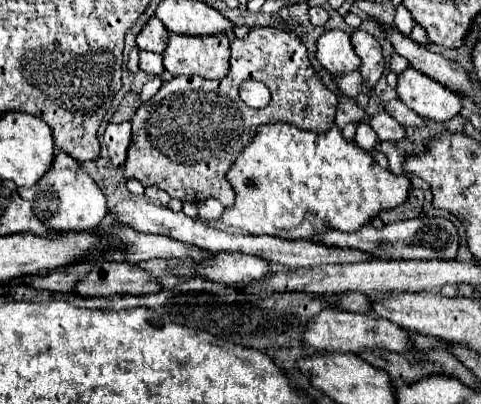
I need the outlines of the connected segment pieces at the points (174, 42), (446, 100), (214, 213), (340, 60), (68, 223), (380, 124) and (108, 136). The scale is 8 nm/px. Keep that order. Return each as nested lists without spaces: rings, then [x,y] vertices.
[[[170,34],[168,46],[162,54],[164,68],[174,76],[196,74],[218,80],[226,76],[230,60],[230,42],[226,34],[212,36],[182,36]]]
[[[410,66],[398,74],[396,92],[410,110],[436,122],[450,120],[462,108],[462,98],[456,92],[446,90],[442,84],[430,80],[426,74]]]
[[[214,198],[204,200],[204,202],[198,204],[198,218],[202,222],[216,222],[216,220],[220,220],[222,212],[224,212],[224,206],[218,200],[214,200]]]
[[[328,30],[318,38],[316,60],[334,74],[346,74],[360,66],[360,58],[354,52],[350,36],[342,30]]]
[[[62,152],[56,154],[54,166],[50,166],[50,172],[34,184],[34,188],[18,188],[20,196],[28,202],[32,202],[32,210],[48,228],[52,230],[90,230],[98,228],[102,218],[108,214],[106,196],[98,188],[98,184],[80,170],[78,162]]]
[[[386,112],[374,114],[368,124],[370,124],[372,130],[376,132],[378,140],[390,140],[390,142],[404,140],[404,126],[398,124],[392,116],[386,116]]]
[[[130,122],[108,124],[106,126],[106,130],[104,130],[104,142],[108,146],[108,154],[110,154],[110,164],[112,166],[116,166],[116,168],[124,166],[130,138],[132,138]]]

